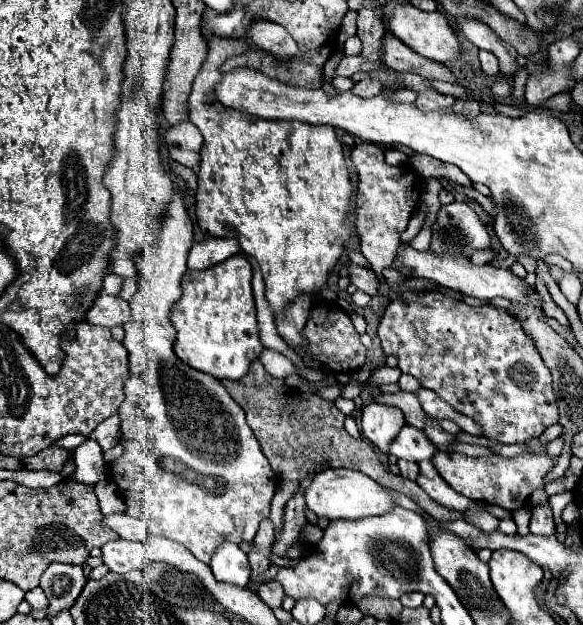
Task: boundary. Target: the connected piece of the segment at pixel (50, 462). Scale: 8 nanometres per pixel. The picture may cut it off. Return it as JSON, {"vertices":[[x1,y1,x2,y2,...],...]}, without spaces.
{"vertices":[[49,446,47,450,41,450,41,454,31,456,25,462,27,470,51,470,51,472,61,472,65,462,71,458,71,452,59,446]]}

